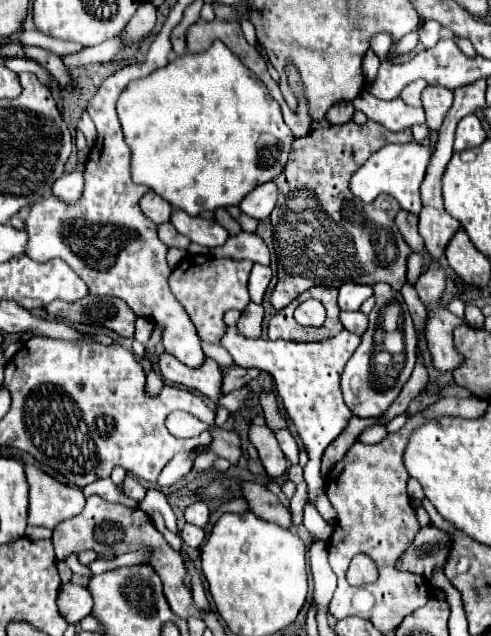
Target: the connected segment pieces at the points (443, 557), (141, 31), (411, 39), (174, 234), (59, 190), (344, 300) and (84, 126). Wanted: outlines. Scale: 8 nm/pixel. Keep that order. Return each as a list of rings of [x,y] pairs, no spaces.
[[[429,524],[419,530],[413,544],[401,554],[397,568],[403,572],[423,576],[425,580],[431,580],[433,570],[445,566],[451,554],[451,546],[453,546],[451,536]]]
[[[143,2],[124,30],[125,47],[131,47],[149,34],[156,23],[157,9],[149,2]]]
[[[413,30],[413,32],[409,32],[407,36],[403,36],[403,40],[397,42],[395,52],[397,52],[397,54],[409,54],[409,52],[415,50],[417,44],[419,44],[419,34],[417,34],[417,30]]]
[[[165,222],[165,224],[159,226],[159,238],[161,238],[161,242],[165,242],[167,246],[175,246],[175,248],[183,248],[183,250],[187,250],[187,246],[189,246],[189,242],[191,242],[189,238],[181,236],[181,234],[173,228],[171,222]]]
[[[75,170],[75,172],[71,172],[71,174],[63,174],[63,176],[53,184],[53,194],[59,196],[61,200],[65,200],[67,204],[71,204],[73,200],[79,200],[79,198],[81,198],[83,186],[85,186],[83,172]]]
[[[343,284],[339,288],[339,308],[341,310],[359,310],[359,306],[373,296],[373,288],[371,286],[363,286],[363,284]]]
[[[87,112],[81,114],[81,122],[77,122],[77,128],[85,134],[87,140],[95,140],[95,124],[91,122],[91,118],[89,118]]]

